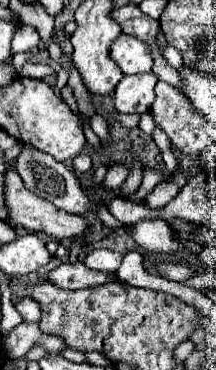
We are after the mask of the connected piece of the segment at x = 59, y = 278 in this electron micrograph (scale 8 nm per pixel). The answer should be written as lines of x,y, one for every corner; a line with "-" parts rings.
76,262
76,264
60,264
58,268
48,272
46,280
50,280
54,286
62,290
78,290
78,288
90,288
94,284
106,284
116,278
104,272
90,270
86,268
86,264

